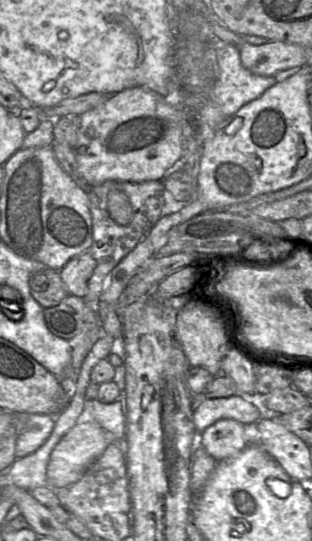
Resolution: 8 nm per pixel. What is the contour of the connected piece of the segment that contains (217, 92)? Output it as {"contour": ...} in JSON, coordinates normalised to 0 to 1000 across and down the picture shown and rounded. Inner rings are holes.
{"contour":[[[705,76],[692,81],[702,142],[679,166],[679,185],[728,216],[779,194],[833,179],[885,155],[875,140],[821,139],[772,116],[760,85]]]}

